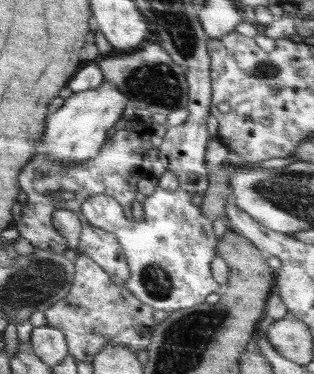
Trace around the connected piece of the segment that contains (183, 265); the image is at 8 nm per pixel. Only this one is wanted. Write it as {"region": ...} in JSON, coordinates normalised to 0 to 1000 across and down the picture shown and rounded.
{"region":[[[500,500],[465,529],[455,553],[455,586],[414,591],[382,561],[376,537],[331,519],[280,529],[258,551],[277,599],[369,628],[417,733],[395,765],[459,813],[490,829],[525,829],[535,837],[650,810],[662,786],[704,786],[717,767],[694,759],[669,725],[694,639],[678,615],[682,596],[643,575],[631,551],[611,545],[605,519],[576,505],[548,511]]]}

